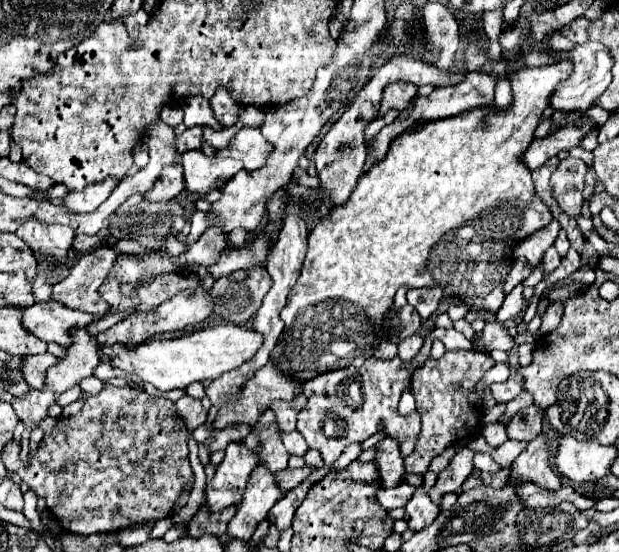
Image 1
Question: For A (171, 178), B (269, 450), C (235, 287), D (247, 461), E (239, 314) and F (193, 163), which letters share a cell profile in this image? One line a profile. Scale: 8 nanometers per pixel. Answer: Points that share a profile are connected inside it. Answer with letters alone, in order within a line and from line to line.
A
B
C E
D
F

